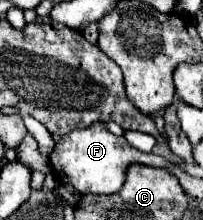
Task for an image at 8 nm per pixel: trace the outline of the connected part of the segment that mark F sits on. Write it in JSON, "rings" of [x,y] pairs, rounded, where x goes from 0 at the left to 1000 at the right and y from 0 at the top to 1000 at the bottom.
{"rings":[[[463,559],[443,577],[345,595],[335,614],[305,623],[305,641],[286,641],[266,659],[266,677],[246,695],[246,750],[266,777],[266,814],[296,841],[355,841],[394,886],[581,877],[611,832],[621,759],[640,741],[700,741],[729,759],[798,759],[798,768],[818,768],[837,750],[808,714],[778,714],[759,695],[700,695],[700,686],[640,668],[611,623],[552,614],[512,559]]]}

